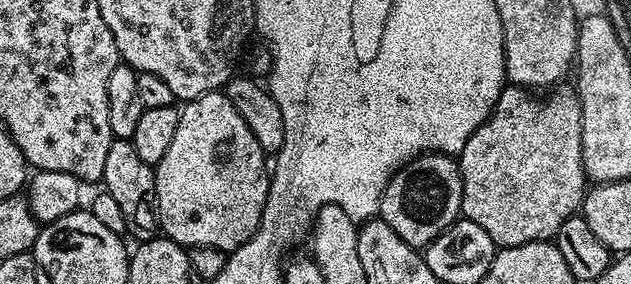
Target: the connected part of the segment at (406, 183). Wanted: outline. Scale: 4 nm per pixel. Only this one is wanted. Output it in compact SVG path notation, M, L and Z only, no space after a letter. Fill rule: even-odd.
M439 153L419 155L416 159L411 159L401 171L394 173L394 177L386 185L380 202L379 218L384 219L386 225L390 225L390 229L394 229L398 237L402 237L402 241L406 241L411 247L423 249L434 242L451 223L461 218L461 205L462 173L459 162L453 156Z

